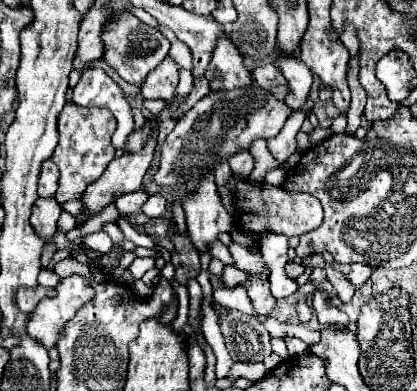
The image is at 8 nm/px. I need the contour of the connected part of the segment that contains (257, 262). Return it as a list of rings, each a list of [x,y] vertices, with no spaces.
[[[232,243],[229,251],[234,260],[234,265],[240,270],[259,273],[262,279],[268,279],[270,271],[265,265],[260,253],[254,254],[238,243]]]

